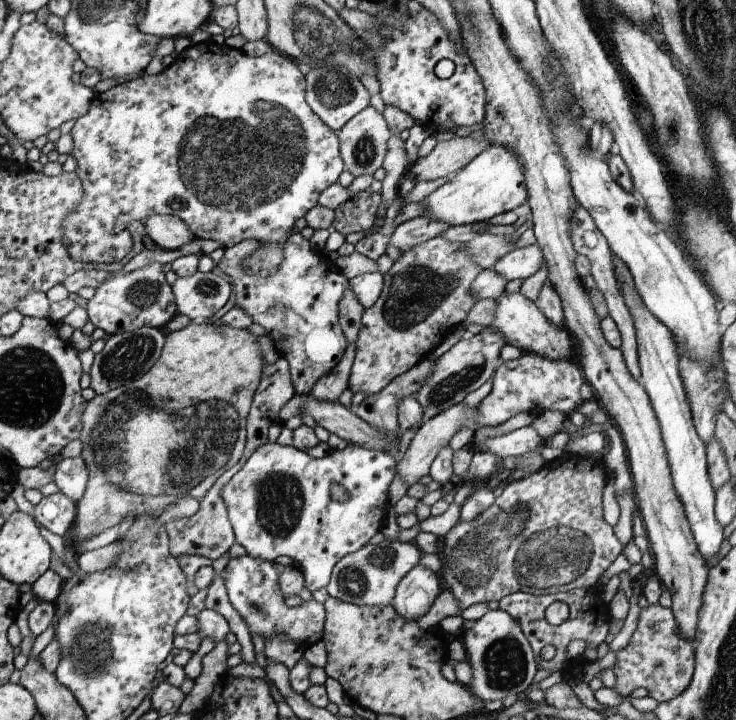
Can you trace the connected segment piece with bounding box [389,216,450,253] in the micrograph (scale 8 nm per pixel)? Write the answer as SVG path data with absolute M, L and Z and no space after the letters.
M427 216L417 217L396 228L392 238L390 238L389 246L406 253L408 250L434 239L446 231L448 227L450 226L438 220L432 221Z

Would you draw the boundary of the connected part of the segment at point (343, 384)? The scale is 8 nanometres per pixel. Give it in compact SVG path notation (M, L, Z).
M355 342L349 343L345 352L345 356L340 364L328 375L322 376L318 380L310 393L316 399L326 401L338 401L344 390L349 389L349 377L351 376L351 369L355 360Z

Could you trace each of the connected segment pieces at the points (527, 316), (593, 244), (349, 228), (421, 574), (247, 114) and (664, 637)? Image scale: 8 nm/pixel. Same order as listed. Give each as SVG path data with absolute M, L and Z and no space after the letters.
M504 293L494 300L497 305L496 320L490 327L504 334L508 344L518 347L523 353L535 353L551 360L572 360L572 340L568 332L562 330L564 325L554 325L535 302L520 293Z
M581 206L576 210L576 212L574 212L574 216L572 216L572 228L570 228L570 236L572 238L574 248L577 250L577 254L588 257L592 264L591 275L598 285L597 290L600 290L600 292L602 292L603 298L606 302L607 310L609 311L609 316L613 318L617 324L617 328L621 332L622 345L620 350L624 356L625 364L628 366L628 370L632 376L634 376L636 380L640 380L641 373L639 370L639 363L637 358L635 329L633 326L632 318L629 314L629 309L623 302L620 286L614 276L614 255L611 252L606 238L602 235L602 232L600 232L600 230L594 225L590 214Z
M370 188L352 196L349 201L334 210L332 227L344 237L355 232L368 234L377 220L381 200L380 192L376 193Z
M418 565L401 581L391 606L406 621L423 618L433 607L440 594L436 574Z
M210 39L201 44L193 44L179 51L175 62L160 74L142 74L133 81L122 83L102 94L96 94L93 105L86 115L76 120L70 132L74 140L72 155L78 161L75 172L81 178L84 188L82 203L67 216L65 229L65 246L73 260L86 263L114 263L122 261L132 250L128 226L136 221L144 221L153 215L171 215L185 222L194 232L196 239L209 239L222 243L224 248L235 246L247 239L262 243L282 242L296 230L295 222L306 216L317 205L320 194L335 184L345 169L340 154L340 133L330 129L316 113L304 102L304 74L298 66L280 54L278 50L270 51L258 58L250 58L242 50L219 46Z
M660 604L642 608L639 623L628 646L616 652L617 662L610 663L616 674L614 690L624 698L648 695L659 703L681 696L693 681L696 671L696 650L692 642L680 632L672 608Z

